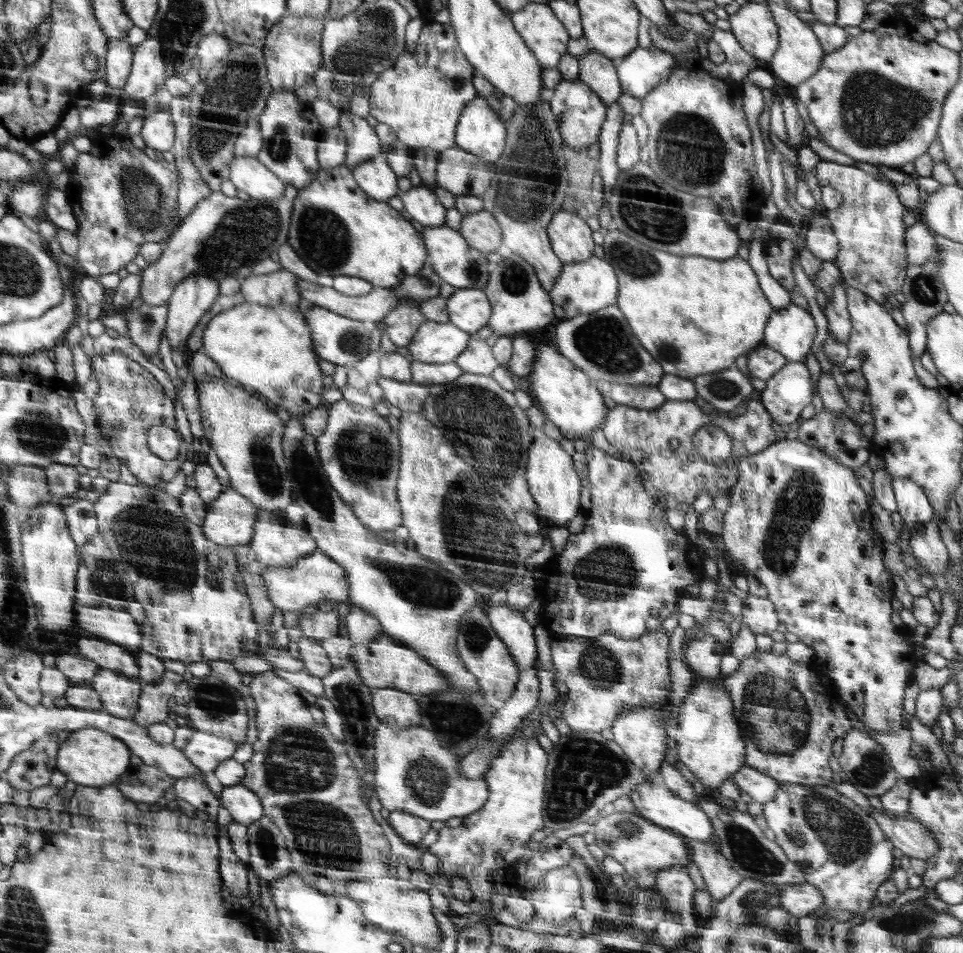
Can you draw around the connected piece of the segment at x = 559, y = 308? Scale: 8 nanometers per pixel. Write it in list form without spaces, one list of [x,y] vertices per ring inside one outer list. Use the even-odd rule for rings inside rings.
[[[593,256],[579,263],[564,264],[550,295],[555,305],[555,316],[565,318],[564,320],[578,315],[587,315],[592,311],[602,311],[603,308],[610,307],[617,302],[619,296],[618,274],[615,272],[614,266],[604,257]]]

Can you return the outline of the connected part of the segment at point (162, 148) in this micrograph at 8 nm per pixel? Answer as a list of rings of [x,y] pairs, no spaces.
[[[163,110],[145,117],[140,136],[147,148],[162,153],[172,150],[175,141],[175,125],[169,112]]]

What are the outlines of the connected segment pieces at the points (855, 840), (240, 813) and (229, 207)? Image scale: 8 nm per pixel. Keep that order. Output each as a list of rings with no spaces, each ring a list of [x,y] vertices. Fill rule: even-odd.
[[[781,783],[774,795],[772,800],[765,802],[764,807],[764,818],[768,823],[768,828],[775,834],[776,844],[784,851],[784,854],[788,857],[790,862],[799,864],[801,871],[805,877],[805,882],[815,886],[820,894],[823,896],[824,902],[821,906],[825,910],[848,910],[848,912],[865,912],[871,907],[872,900],[874,900],[877,888],[890,876],[890,873],[895,869],[892,865],[894,864],[894,846],[890,839],[884,834],[884,831],[879,827],[869,814],[865,812],[858,804],[854,803],[852,799],[838,793],[832,785],[804,785],[804,784],[792,784],[792,783]],[[798,837],[801,840],[801,844],[795,842],[795,838]]]
[[[240,783],[223,787],[222,804],[232,815],[234,822],[246,826],[264,816],[263,806],[258,795]]]
[[[292,186],[284,188],[280,200],[254,199],[245,194],[228,197],[223,194],[222,190],[211,192],[210,196],[204,198],[173,232],[173,235],[167,240],[167,248],[160,258],[142,270],[140,298],[144,303],[152,306],[166,305],[170,302],[176,286],[183,282],[188,275],[210,276],[217,281],[226,276],[239,279],[248,278],[252,268],[261,260],[277,258],[280,246],[283,246],[290,238],[291,216],[298,195],[299,190]]]

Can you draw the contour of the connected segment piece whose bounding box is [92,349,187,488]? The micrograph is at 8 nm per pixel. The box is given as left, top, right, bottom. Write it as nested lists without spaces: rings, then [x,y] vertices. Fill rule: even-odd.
[[[118,349],[108,354],[95,355],[92,358],[92,370],[99,384],[98,395],[93,399],[95,411],[98,418],[98,428],[101,432],[115,432],[109,438],[116,458],[126,464],[126,468],[136,478],[140,479],[149,488],[160,482],[172,480],[184,460],[187,445],[182,443],[179,446],[179,453],[174,460],[165,461],[152,454],[147,443],[147,434],[153,426],[166,424],[176,430],[174,420],[174,404],[170,398],[166,398],[156,386],[152,386],[148,380],[144,380],[140,374],[132,372],[128,368],[128,358]]]

